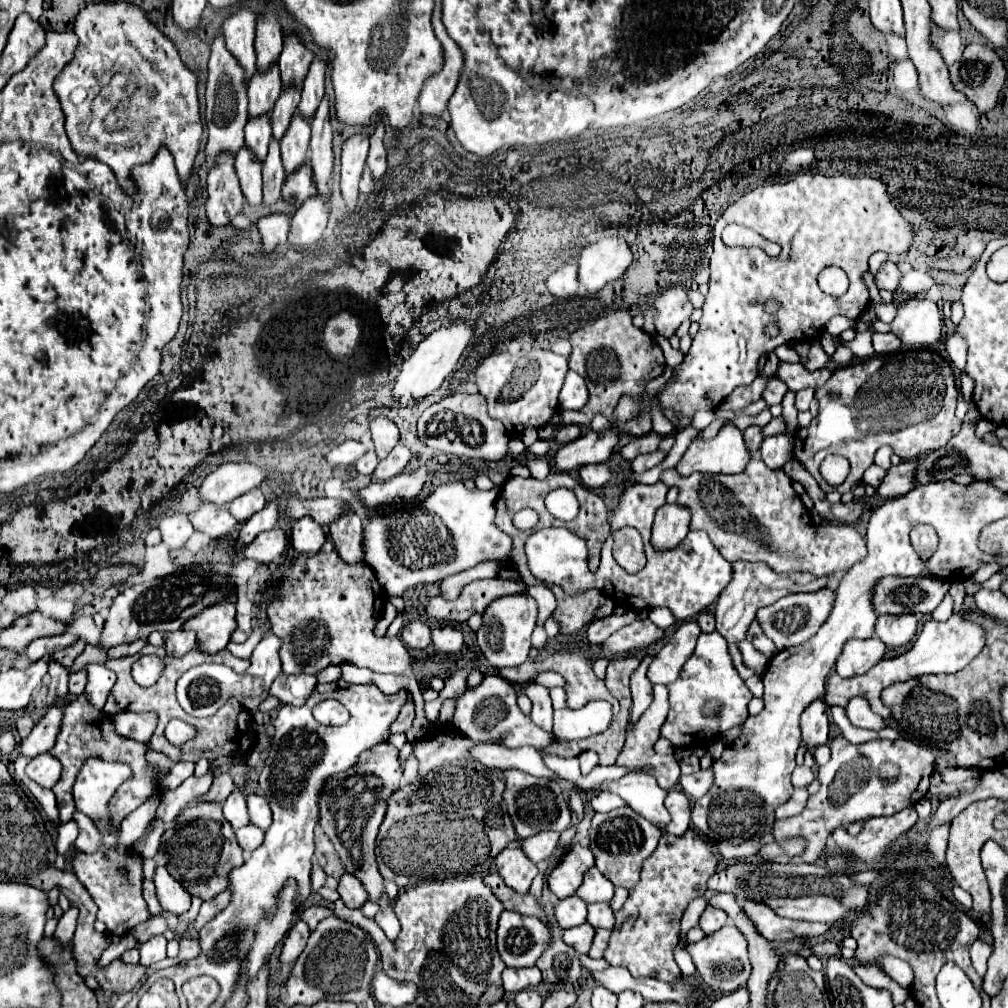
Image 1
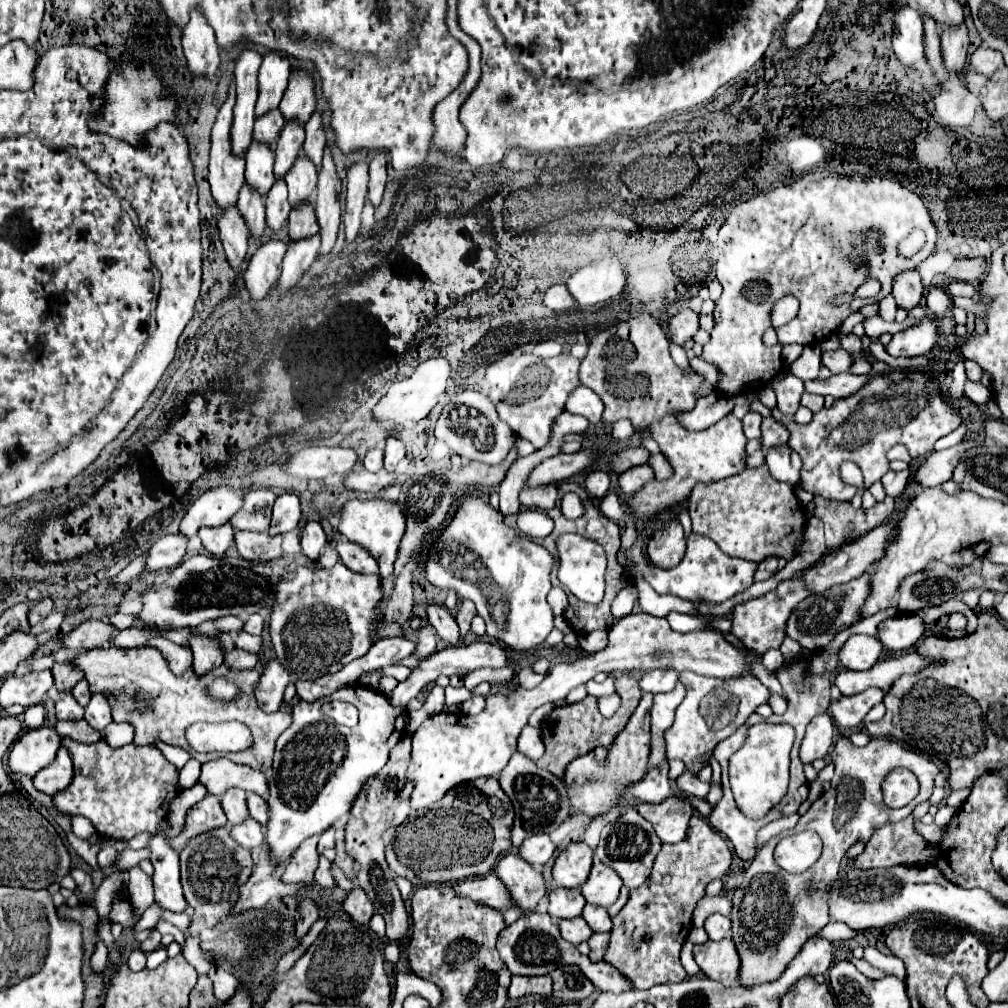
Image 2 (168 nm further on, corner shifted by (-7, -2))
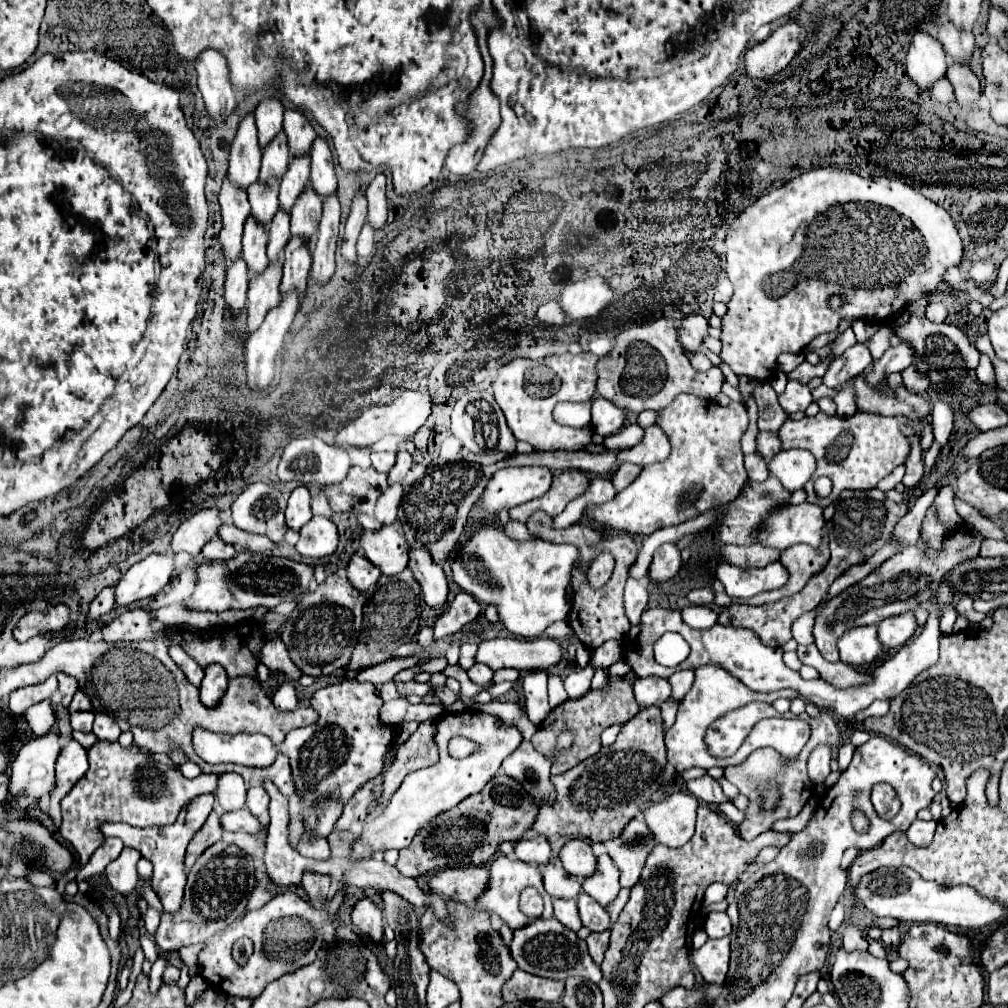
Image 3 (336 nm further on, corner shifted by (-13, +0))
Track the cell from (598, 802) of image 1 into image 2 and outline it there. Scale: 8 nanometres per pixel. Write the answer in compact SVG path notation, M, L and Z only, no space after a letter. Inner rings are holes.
M668 798L660 806L640 803L637 805L637 811L648 822L652 822L658 838L668 844L684 840L688 822L694 814L692 806L682 802L680 798Z

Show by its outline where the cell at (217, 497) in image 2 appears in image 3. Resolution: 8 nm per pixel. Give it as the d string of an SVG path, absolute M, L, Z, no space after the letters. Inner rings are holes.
M216 508L200 510L190 520L186 520L178 526L178 530L172 536L170 548L174 554L186 552L192 558L196 558L196 556L200 556L202 546L216 536L220 526L222 526L222 520L218 518Z

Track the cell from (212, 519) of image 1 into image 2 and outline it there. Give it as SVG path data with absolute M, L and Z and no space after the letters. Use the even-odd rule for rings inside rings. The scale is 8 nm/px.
M228 522L216 528L200 528L198 536L208 552L212 552L214 556L222 556L234 542L234 526Z

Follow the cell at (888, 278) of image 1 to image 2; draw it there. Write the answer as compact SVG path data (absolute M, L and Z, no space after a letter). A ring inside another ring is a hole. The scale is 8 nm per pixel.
M916 270L900 272L892 282L892 296L896 298L896 304L906 310L918 306L918 302L924 296L924 286L920 282L918 272Z

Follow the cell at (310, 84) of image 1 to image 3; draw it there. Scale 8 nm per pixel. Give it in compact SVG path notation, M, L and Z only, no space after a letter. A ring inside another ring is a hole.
M324 138L314 140L314 152L310 156L312 156L310 184L318 196L326 198L336 192L336 174L334 174L332 152Z

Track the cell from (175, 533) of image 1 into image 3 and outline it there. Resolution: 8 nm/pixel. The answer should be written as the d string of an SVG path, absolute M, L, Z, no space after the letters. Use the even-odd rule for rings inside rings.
M150 554L134 564L114 586L114 610L128 608L140 598L156 596L168 582L174 570L172 554Z

